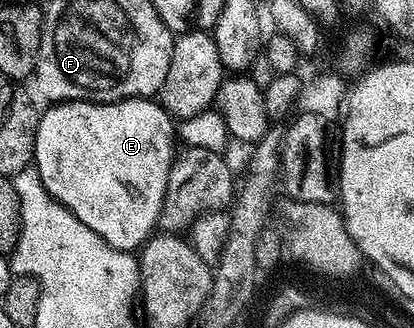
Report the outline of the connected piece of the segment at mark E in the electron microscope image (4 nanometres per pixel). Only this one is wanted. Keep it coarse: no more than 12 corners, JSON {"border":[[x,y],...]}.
{"border":[[158,100],[42,110],[33,168],[113,247],[161,221],[177,153]]}

